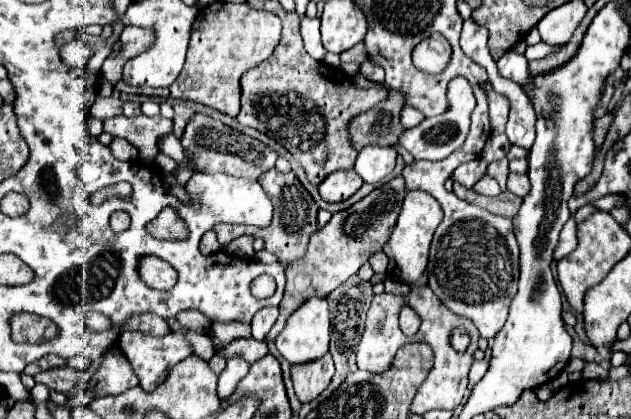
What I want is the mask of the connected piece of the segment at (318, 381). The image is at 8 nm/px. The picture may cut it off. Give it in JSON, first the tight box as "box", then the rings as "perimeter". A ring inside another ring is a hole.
{"box":[291,353,333,403],"perimeter":[[[331,353],[323,355],[321,359],[313,363],[301,363],[301,365],[291,365],[291,379],[295,385],[297,399],[301,403],[313,401],[319,397],[319,393],[329,385],[333,377],[333,359]]]}

